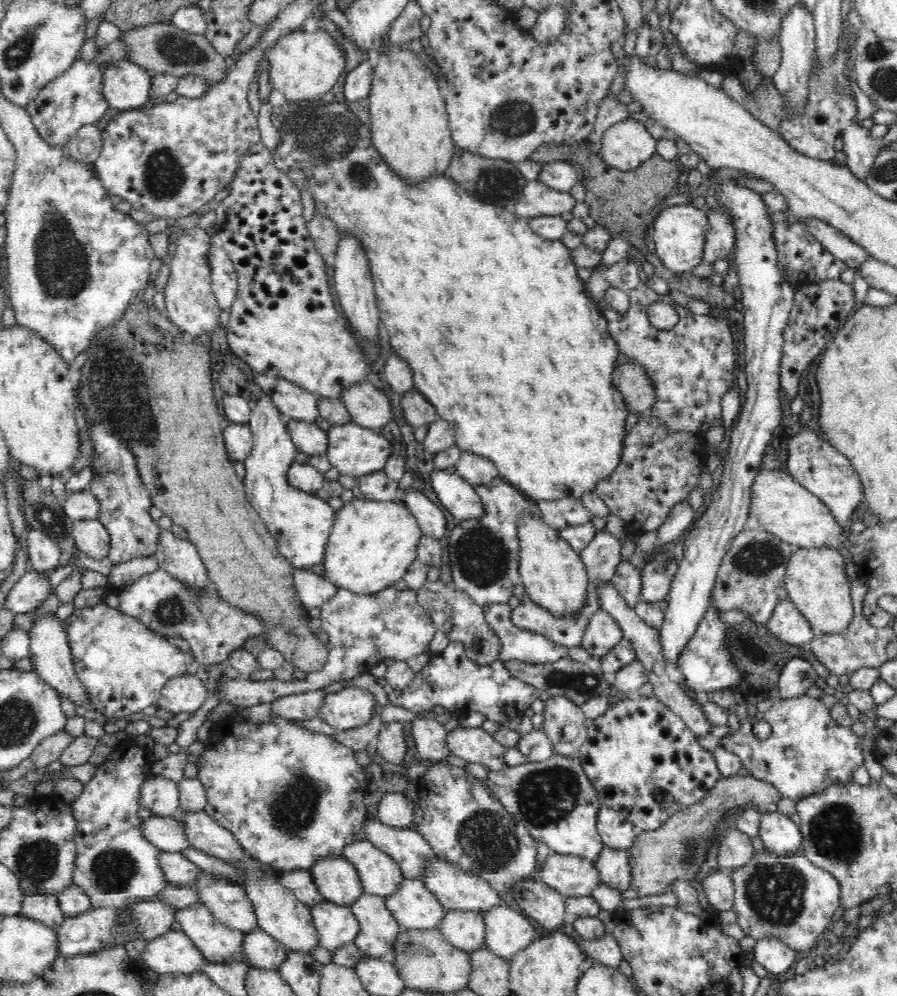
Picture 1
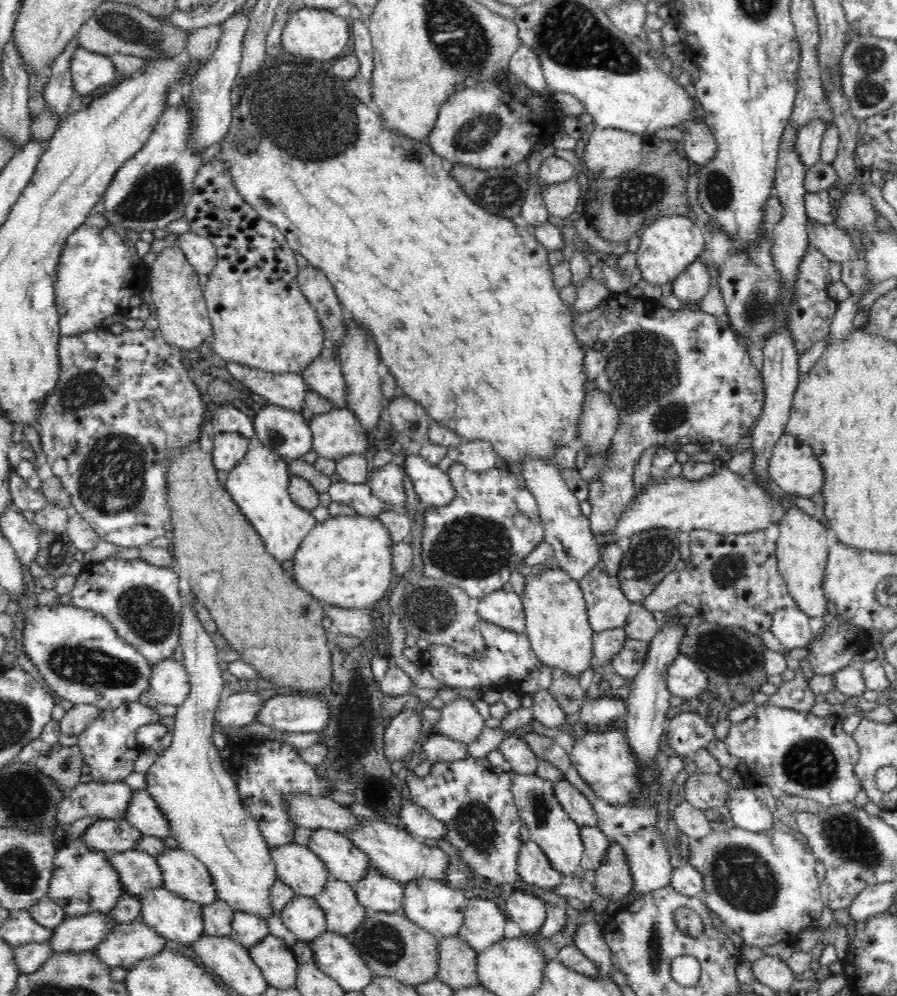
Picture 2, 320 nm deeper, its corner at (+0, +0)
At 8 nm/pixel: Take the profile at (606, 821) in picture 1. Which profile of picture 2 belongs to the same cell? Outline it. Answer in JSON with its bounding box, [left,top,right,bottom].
[554,778,596,826]

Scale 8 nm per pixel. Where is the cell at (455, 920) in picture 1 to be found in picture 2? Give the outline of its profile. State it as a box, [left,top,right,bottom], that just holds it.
[401,878,467,938]

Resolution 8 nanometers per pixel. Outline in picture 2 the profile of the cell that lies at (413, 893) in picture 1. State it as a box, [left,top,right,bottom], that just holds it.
[352,866,404,913]

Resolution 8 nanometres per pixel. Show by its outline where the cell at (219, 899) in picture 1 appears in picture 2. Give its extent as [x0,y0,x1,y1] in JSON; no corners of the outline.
[154,848,216,904]

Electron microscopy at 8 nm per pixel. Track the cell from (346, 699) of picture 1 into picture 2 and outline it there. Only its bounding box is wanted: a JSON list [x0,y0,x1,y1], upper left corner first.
[254,695,330,732]

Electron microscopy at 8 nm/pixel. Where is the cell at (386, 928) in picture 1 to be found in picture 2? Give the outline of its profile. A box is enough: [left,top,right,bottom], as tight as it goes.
[313,878,368,937]

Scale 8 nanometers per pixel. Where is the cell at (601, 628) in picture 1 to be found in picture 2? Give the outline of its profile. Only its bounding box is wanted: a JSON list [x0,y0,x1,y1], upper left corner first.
[578,563,634,633]

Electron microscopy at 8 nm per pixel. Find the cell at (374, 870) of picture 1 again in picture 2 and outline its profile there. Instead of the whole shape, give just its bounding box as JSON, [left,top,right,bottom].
[306,829,371,882]

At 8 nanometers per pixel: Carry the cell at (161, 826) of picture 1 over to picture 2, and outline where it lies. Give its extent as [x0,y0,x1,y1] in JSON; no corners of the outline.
[80,818,141,853]

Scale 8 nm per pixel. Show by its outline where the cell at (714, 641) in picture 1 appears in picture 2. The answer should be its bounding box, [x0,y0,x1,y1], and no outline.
[665,653,708,701]

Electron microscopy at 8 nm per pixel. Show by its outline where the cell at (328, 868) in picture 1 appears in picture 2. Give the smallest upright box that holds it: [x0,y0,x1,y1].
[269,842,330,897]

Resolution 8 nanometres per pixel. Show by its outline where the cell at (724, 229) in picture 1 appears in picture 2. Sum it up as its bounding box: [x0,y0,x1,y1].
[671,257,711,304]

